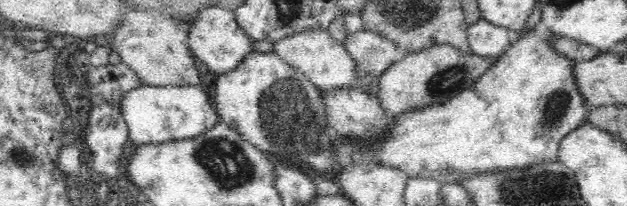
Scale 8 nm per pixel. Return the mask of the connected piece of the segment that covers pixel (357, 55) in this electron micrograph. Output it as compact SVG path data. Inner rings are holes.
M357 31L349 34L346 40L347 42L342 44L358 63L360 78L364 78L368 74L380 76L400 57L397 43L390 38L385 38L380 32Z

